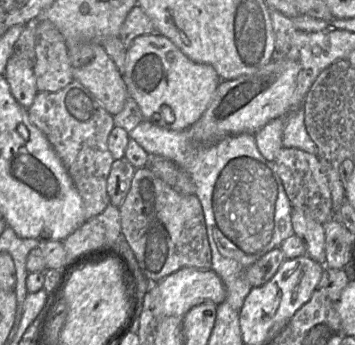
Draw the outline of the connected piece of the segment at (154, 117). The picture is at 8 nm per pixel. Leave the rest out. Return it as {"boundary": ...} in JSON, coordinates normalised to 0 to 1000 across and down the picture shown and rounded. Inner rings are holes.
{"boundary":[[[439,93],[383,107],[361,136],[346,232],[361,284],[386,299],[403,351],[496,383],[527,377],[566,342],[623,238],[594,188],[544,180]]]}

